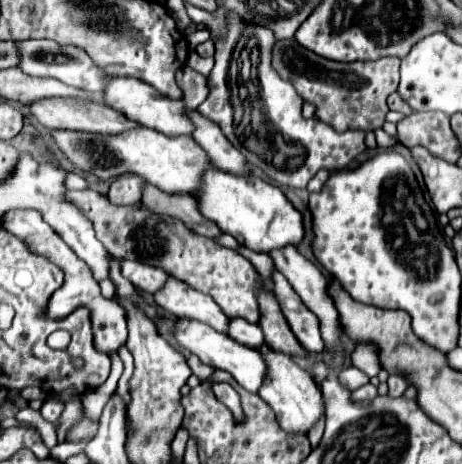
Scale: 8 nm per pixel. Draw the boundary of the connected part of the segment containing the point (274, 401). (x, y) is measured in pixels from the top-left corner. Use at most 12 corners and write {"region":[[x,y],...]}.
{"region":[[263,347],[271,373],[259,397],[289,435],[325,415],[317,383],[287,355]]}

